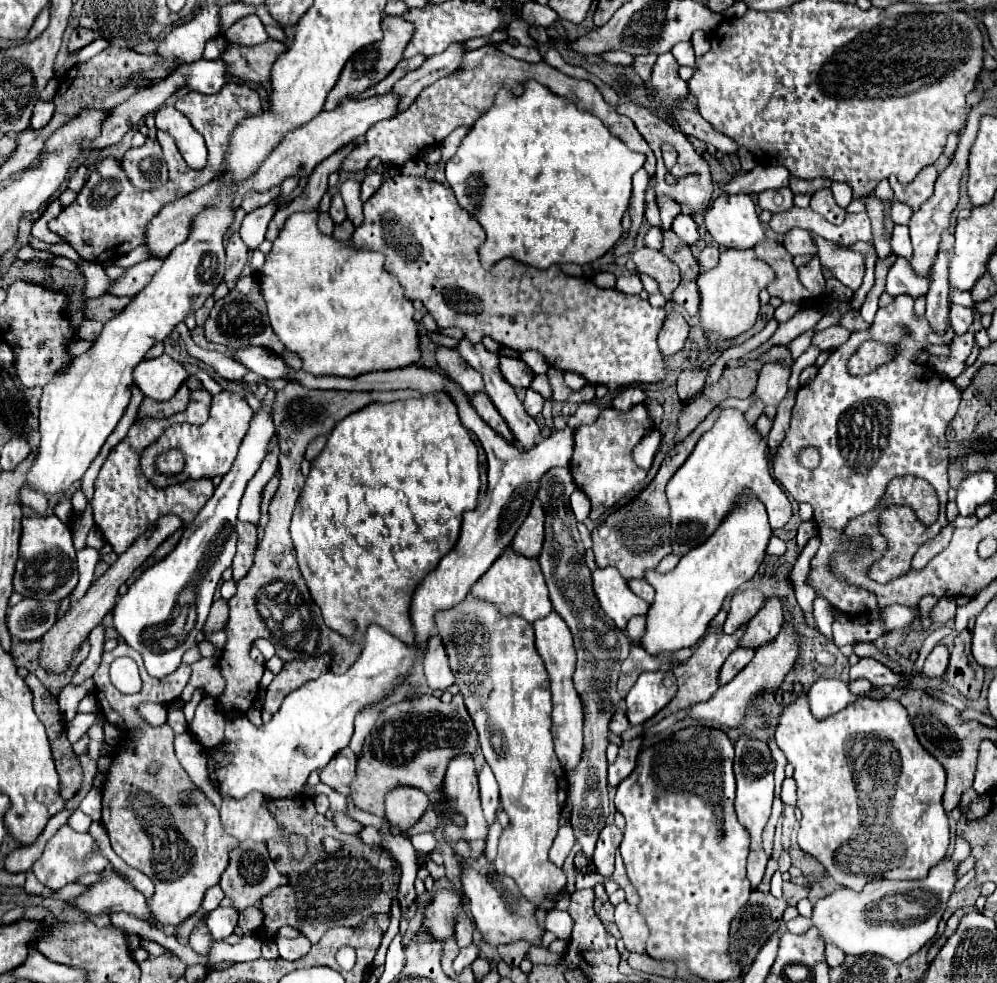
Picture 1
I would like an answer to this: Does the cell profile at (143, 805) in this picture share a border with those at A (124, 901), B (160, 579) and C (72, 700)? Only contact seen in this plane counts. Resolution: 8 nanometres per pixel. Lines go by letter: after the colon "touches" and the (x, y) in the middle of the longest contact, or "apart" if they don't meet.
A: touches (150, 910)
B: touches (144, 664)
C: touches (94, 683)

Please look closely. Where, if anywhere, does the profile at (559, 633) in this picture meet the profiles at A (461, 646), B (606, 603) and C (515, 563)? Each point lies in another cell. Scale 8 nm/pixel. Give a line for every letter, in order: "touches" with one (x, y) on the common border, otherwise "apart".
A: touches (551, 702)
B: apart
C: touches (543, 617)

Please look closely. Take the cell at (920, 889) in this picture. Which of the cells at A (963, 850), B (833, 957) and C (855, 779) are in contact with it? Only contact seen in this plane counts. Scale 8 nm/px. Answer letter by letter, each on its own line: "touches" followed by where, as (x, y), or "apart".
A: touches (950, 861)
B: touches (837, 947)
C: touches (892, 878)

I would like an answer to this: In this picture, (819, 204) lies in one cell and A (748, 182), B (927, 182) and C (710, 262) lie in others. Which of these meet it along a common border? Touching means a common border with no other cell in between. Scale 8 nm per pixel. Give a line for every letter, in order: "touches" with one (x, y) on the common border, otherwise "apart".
A: apart
B: apart
C: apart

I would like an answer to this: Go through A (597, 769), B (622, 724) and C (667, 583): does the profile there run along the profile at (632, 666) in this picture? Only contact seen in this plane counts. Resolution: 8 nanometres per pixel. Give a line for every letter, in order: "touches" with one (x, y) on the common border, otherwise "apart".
A: touches (619, 672)
B: apart
C: touches (663, 651)

